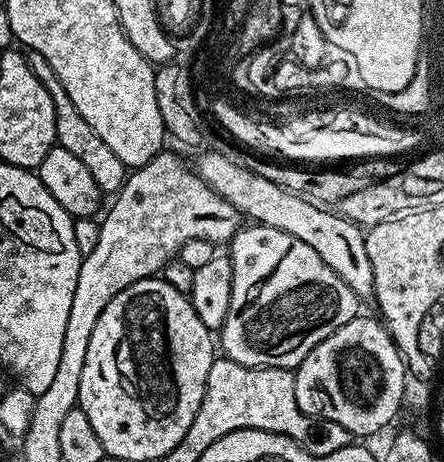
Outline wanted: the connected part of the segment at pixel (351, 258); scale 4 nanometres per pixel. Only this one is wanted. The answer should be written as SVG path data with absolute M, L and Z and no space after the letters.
M219 152L205 153L199 161L194 161L193 167L213 191L221 194L225 202L239 211L240 217L256 224L285 230L285 234L293 234L293 238L301 238L305 246L313 246L313 250L321 254L321 262L336 272L341 282L345 282L345 286L349 286L349 290L353 290L360 301L367 302L367 299L370 301L374 297L373 266L369 262L369 250L365 250L367 238L360 225L345 219L338 211L322 203L275 185L243 164L234 164L229 157Z

